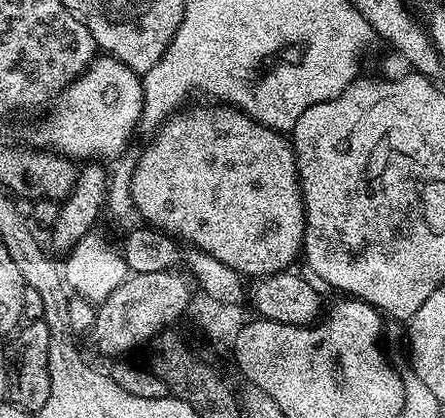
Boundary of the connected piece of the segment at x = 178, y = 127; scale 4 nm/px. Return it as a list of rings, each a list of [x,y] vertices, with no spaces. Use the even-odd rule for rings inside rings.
[[[211,105],[215,107],[195,107],[192,111],[180,110],[171,116],[162,127],[150,136],[147,148],[138,152],[135,172],[131,178],[131,201],[134,210],[144,224],[158,227],[168,235],[184,244],[190,245],[194,250],[203,251],[209,257],[229,265],[240,277],[262,277],[272,275],[278,271],[286,271],[292,266],[295,258],[300,258],[303,249],[303,230],[307,224],[305,209],[303,208],[303,191],[299,187],[299,174],[295,160],[295,148],[292,140],[282,131],[274,131],[261,125],[256,119],[251,119],[243,111],[230,105]]]

